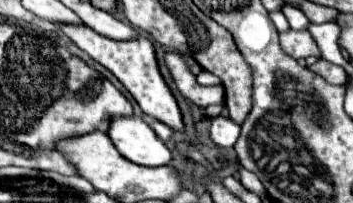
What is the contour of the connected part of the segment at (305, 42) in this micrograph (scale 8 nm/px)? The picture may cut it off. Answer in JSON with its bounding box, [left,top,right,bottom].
[280,29,320,59]

